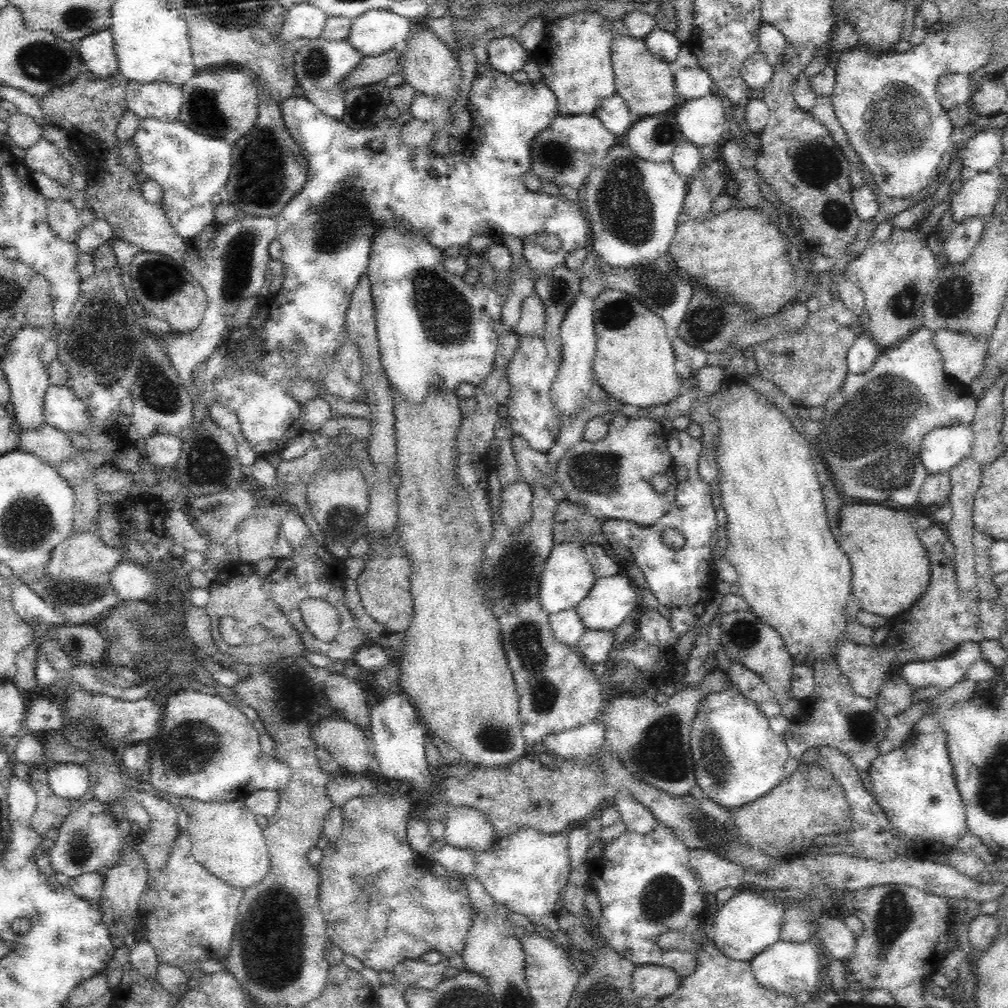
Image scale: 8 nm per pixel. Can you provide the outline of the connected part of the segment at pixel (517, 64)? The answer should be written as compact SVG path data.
M516 35L494 39L487 45L487 62L497 72L512 75L523 70L530 55Z

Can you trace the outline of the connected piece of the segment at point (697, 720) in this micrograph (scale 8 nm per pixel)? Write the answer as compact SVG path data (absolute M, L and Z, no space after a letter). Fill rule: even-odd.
M736 688L716 691L701 700L698 712L692 720L691 756L695 780L706 798L728 810L738 810L767 795L786 777L783 769L789 759L787 745L781 735L772 732L769 718L762 713L757 703L740 694Z

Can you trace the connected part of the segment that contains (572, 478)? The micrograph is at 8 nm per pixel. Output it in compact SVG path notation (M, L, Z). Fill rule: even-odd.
M612 411L613 418L609 424L607 435L596 442L586 439L577 442L566 454L556 462L555 481L567 494L567 499L582 505L590 515L599 519L629 520L640 526L652 526L664 516L676 498L677 484L672 457L667 449L667 431L660 421L652 418L626 417L620 411ZM662 473L670 478L670 485L665 492L659 494L650 480Z

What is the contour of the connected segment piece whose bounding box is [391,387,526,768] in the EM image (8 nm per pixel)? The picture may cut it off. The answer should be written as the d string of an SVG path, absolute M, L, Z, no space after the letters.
M391 387L391 395L394 398L394 410L395 410L395 431L396 431L396 446L397 446L397 468L400 475L400 484L397 486L397 499L399 502L399 511L397 517L399 522L397 524L397 534L393 537L393 540L401 547L401 550L405 551L406 557L410 559L412 563L412 572L410 577L410 592L414 599L414 612L410 628L405 632L403 638L404 658L402 658L402 664L400 664L400 686L402 690L412 698L413 705L418 714L422 716L424 725L427 727L428 733L431 736L439 736L444 743L454 748L462 756L462 763L471 766L481 767L504 767L520 758L525 757L526 741L521 733L522 723L519 719L519 698L517 693L515 682L513 681L513 674L510 670L506 651L503 647L503 640L501 639L501 626L499 620L495 617L495 614L491 611L490 604L487 603L485 598L482 598L483 592L479 587L479 572L480 565L484 558L484 548L486 545L482 542L479 535L479 524L477 524L474 518L474 511L470 506L469 498L465 494L465 490L461 490L459 487L456 476L457 465L457 436L462 424L462 414L459 408L460 398L454 391L449 391L442 387L431 390L427 395L426 400L422 400L420 404L409 404L404 401L404 398L400 397L400 393L396 391L396 388Z

